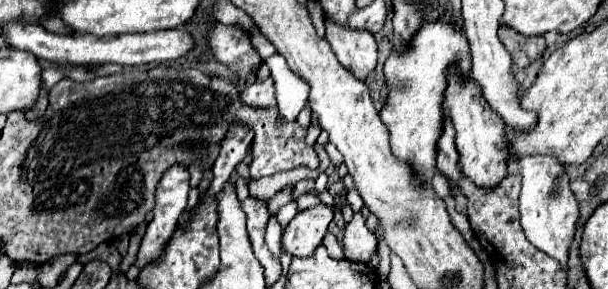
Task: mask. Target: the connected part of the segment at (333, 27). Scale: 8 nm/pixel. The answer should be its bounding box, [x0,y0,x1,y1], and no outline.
[325,19,377,79]

